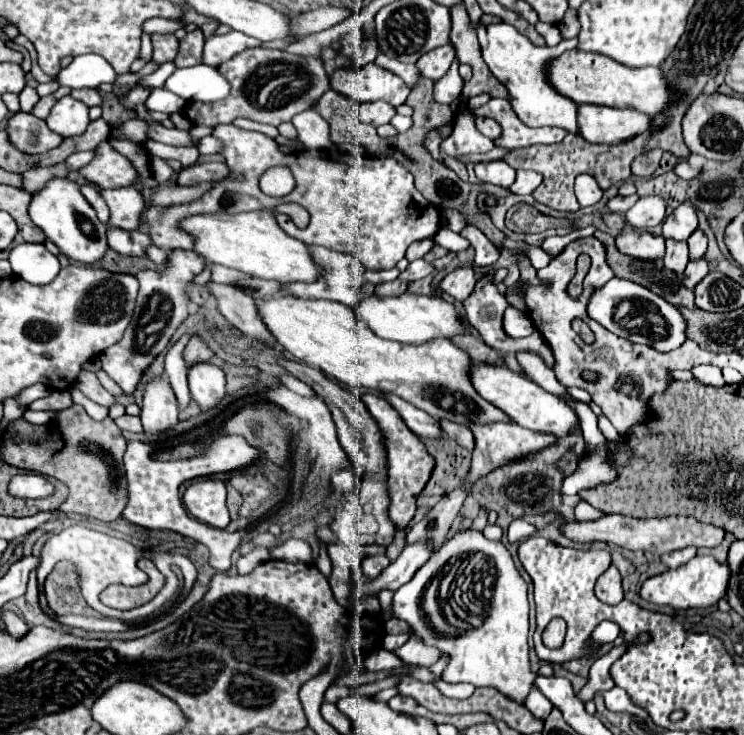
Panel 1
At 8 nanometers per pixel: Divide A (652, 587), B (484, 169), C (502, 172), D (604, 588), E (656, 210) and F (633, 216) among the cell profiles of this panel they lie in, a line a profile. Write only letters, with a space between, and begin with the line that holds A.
A
B C
D
E F

